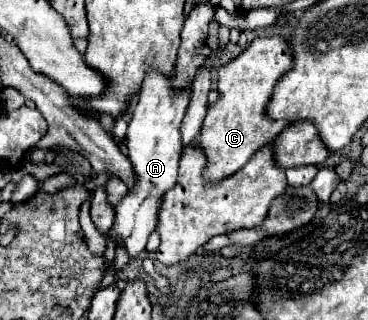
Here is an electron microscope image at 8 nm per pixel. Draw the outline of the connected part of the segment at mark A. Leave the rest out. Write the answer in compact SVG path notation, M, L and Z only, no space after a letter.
M149 71L139 93L139 103L135 105L133 115L129 119L125 145L127 145L127 157L133 167L135 185L115 205L115 221L109 231L115 245L125 247L129 259L139 257L145 251L147 239L157 225L157 209L159 209L161 197L177 181L179 157L183 151L179 127L181 127L185 109L189 105L189 93L191 89L185 89L183 93L175 93L173 79L163 77L159 71Z

